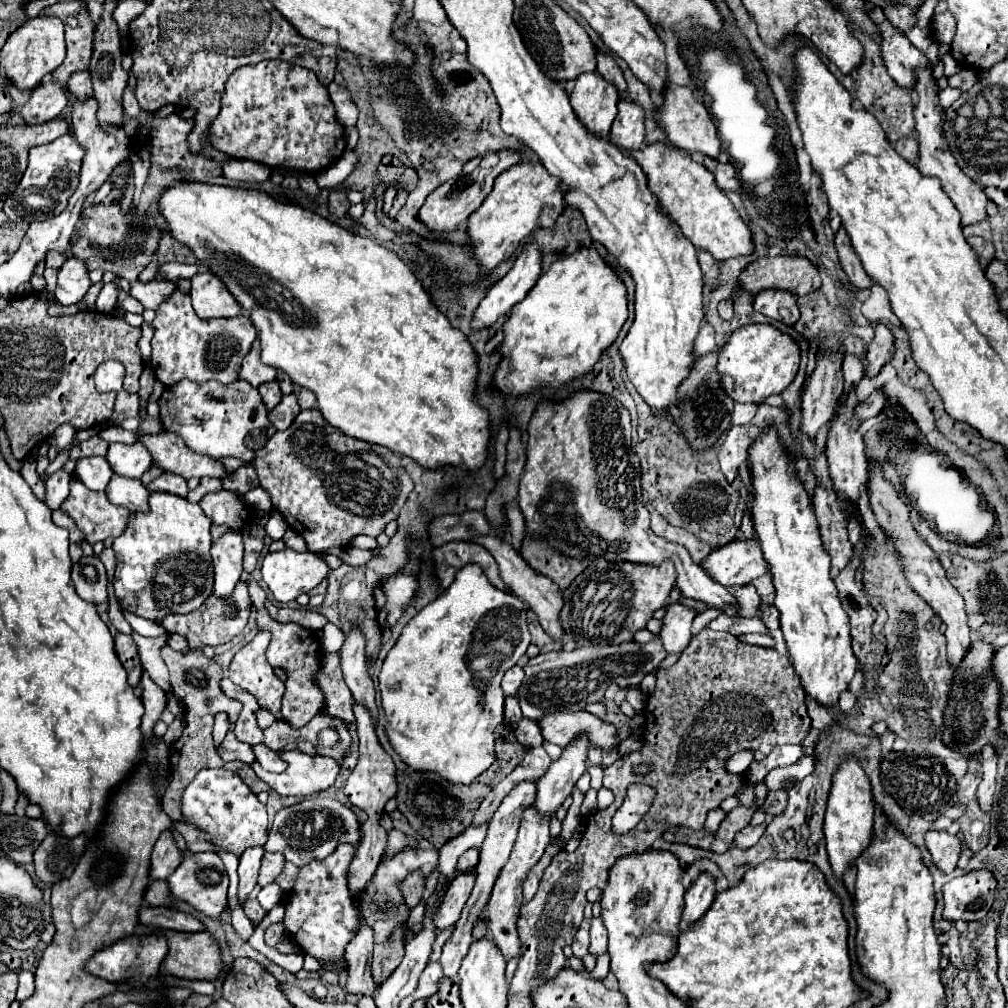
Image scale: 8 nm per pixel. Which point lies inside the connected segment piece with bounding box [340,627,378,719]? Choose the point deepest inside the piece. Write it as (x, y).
(356, 675)

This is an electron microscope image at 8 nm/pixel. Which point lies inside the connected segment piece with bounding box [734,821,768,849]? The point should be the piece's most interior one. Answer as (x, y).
(749, 835)

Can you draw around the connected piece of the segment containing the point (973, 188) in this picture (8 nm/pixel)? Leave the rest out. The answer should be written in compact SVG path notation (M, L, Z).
M918 67L916 69L916 103L914 103L914 119L916 119L916 131L918 131L918 141L920 141L920 161L918 161L918 171L922 175L932 175L938 177L942 181L942 189L946 191L946 195L952 199L952 203L956 205L956 209L962 215L962 225L970 225L970 223L978 223L986 217L986 203L988 197L984 193L984 189L974 183L970 177L966 177L962 173L962 169L956 165L954 155L950 153L950 147L944 139L944 131L942 131L942 123L944 123L944 109L938 101L938 85L936 79L932 75L932 71L928 67Z

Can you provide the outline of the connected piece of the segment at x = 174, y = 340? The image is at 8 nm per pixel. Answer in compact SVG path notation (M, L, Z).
M178 289L158 305L154 329L150 361L154 365L154 375L166 387L176 385L184 377L196 383L210 379L224 385L234 383L238 379L242 359L248 355L250 345L256 339L256 329L246 315L230 319L200 319L190 305L190 295Z

